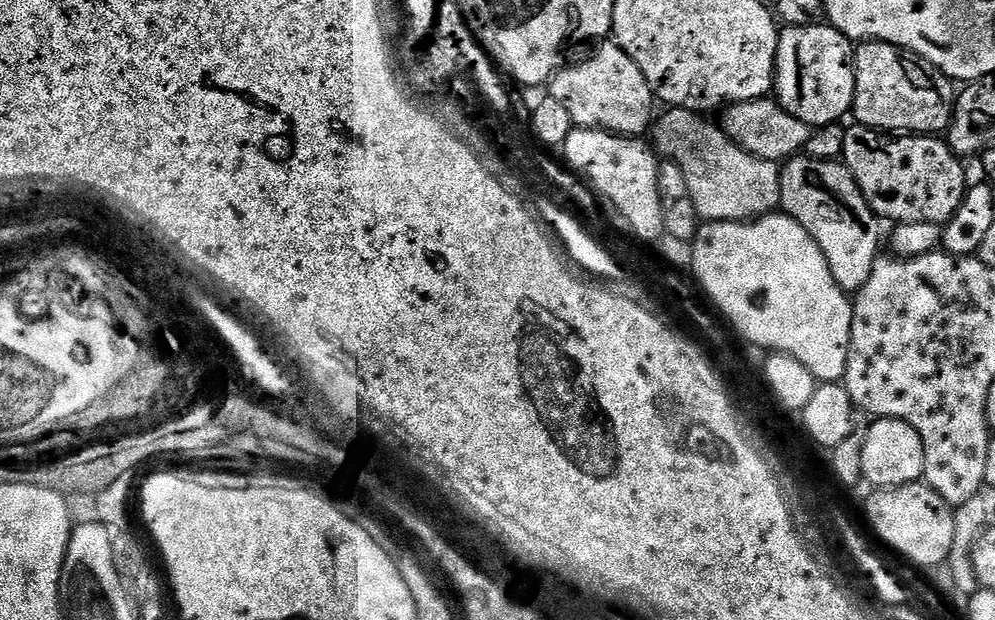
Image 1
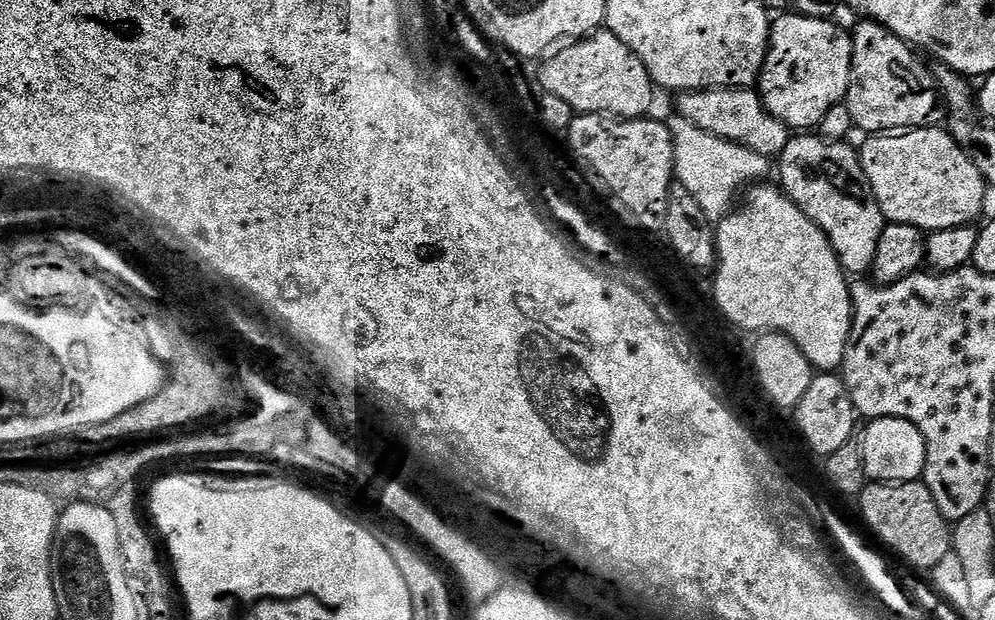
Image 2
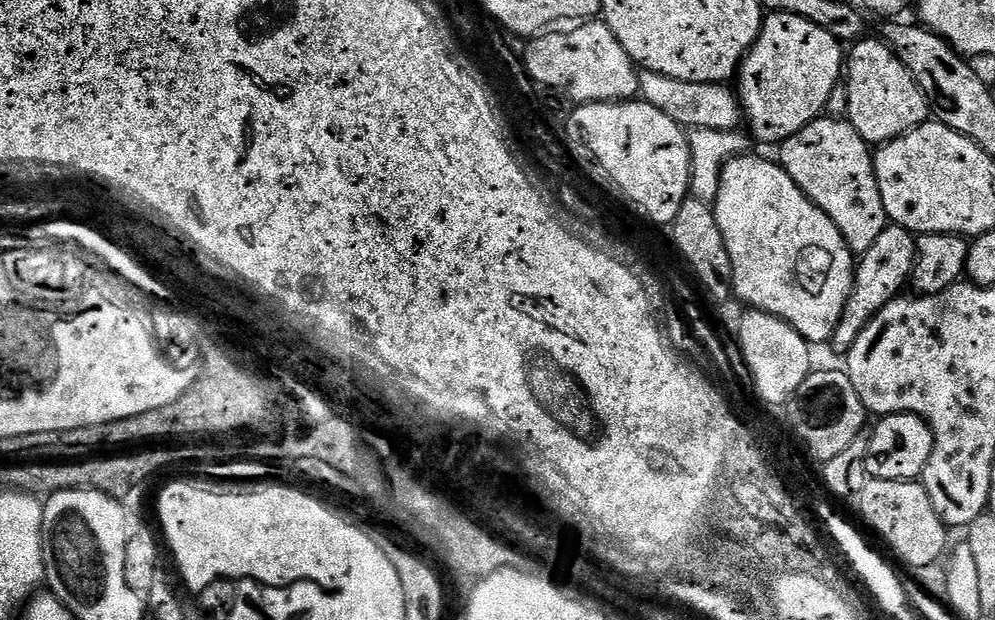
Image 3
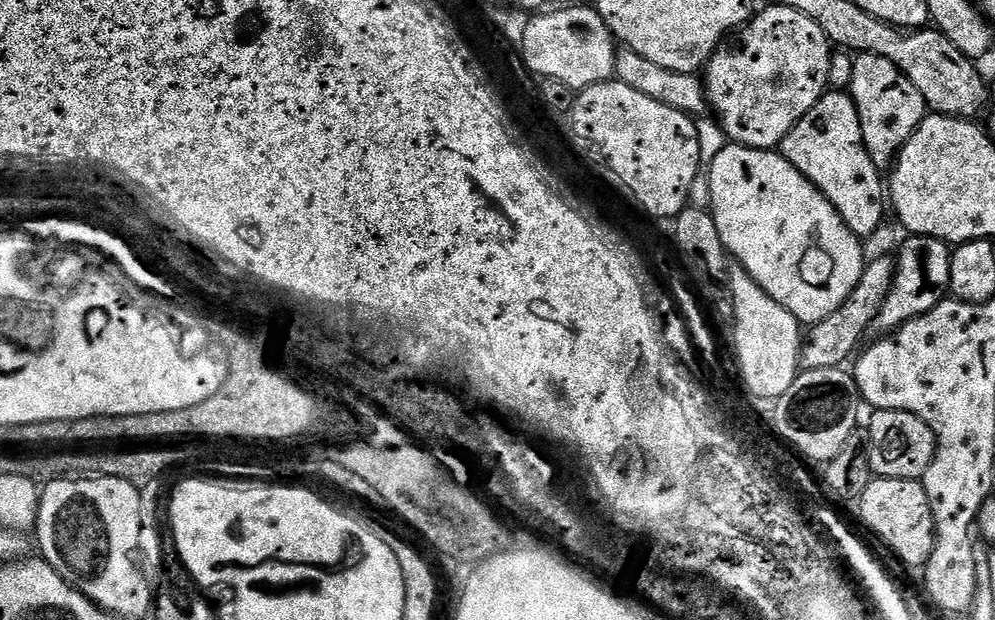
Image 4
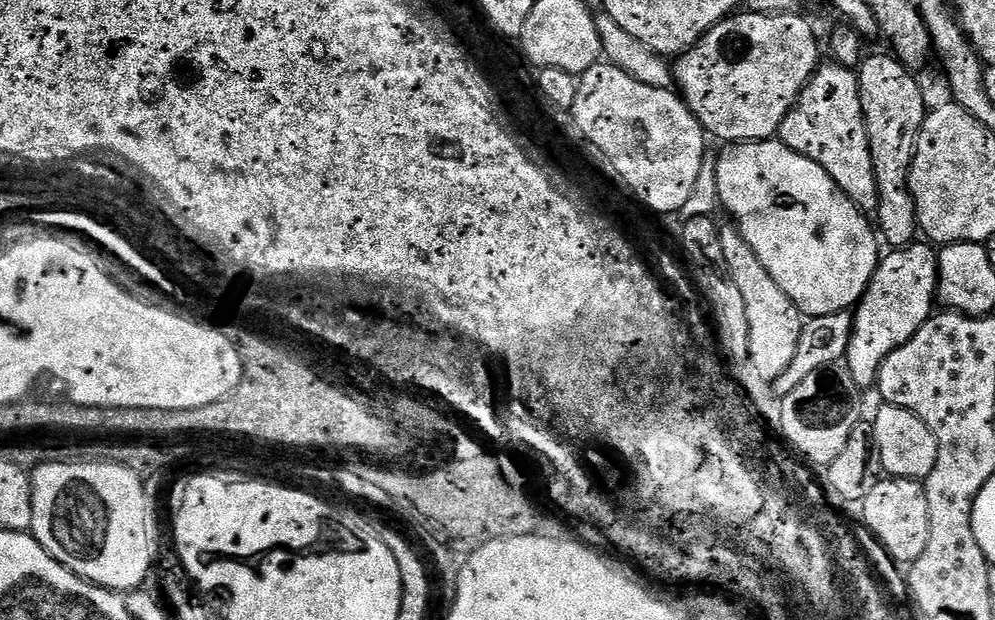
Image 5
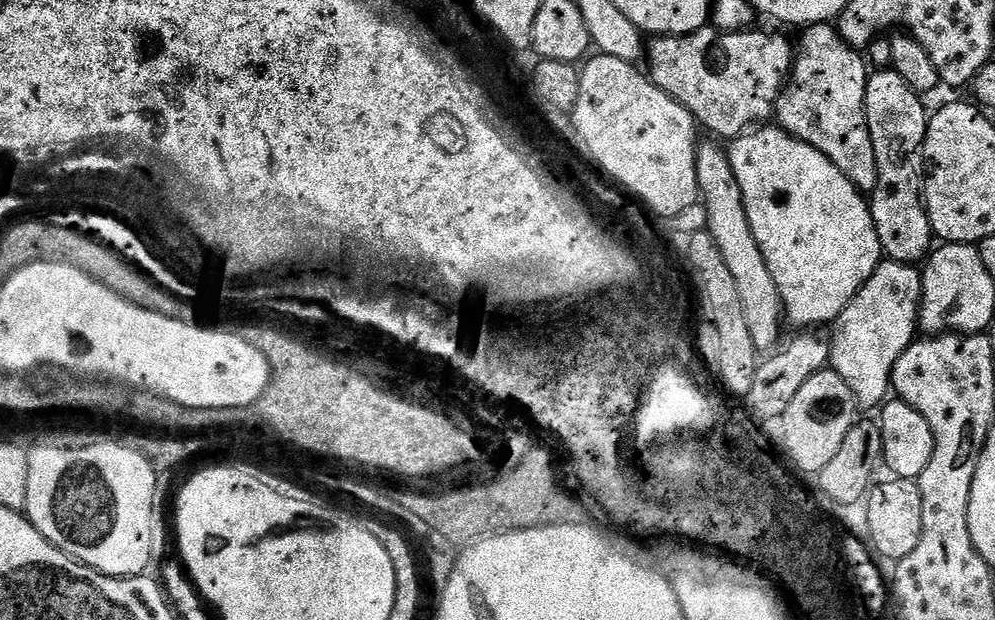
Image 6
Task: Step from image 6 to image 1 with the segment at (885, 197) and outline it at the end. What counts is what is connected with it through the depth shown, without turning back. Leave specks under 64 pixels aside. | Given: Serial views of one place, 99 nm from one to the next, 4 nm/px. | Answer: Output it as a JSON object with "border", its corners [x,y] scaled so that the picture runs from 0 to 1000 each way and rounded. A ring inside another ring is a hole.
{"border":[[[870,65],[859,73],[860,144],[855,185],[859,198],[889,216],[949,216],[957,198],[963,160],[958,131],[923,87],[891,71]]]}

